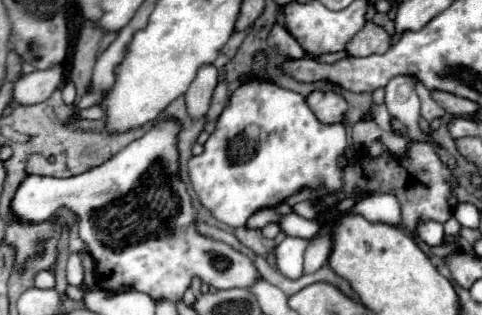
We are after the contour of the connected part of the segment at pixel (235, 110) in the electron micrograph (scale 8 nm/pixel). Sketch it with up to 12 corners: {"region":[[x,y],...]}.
{"region":[[244,82],[188,174],[242,228],[302,188],[342,190],[348,134]]}

